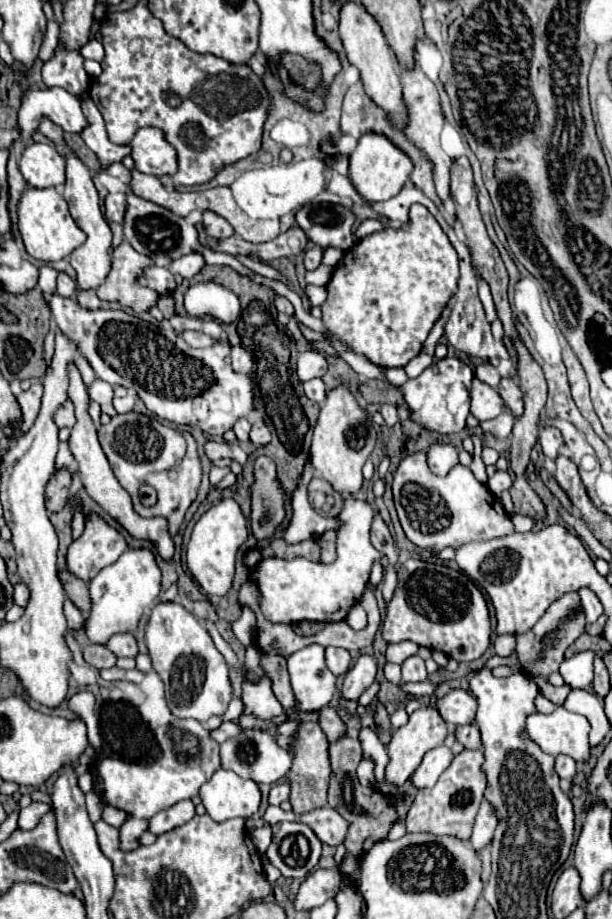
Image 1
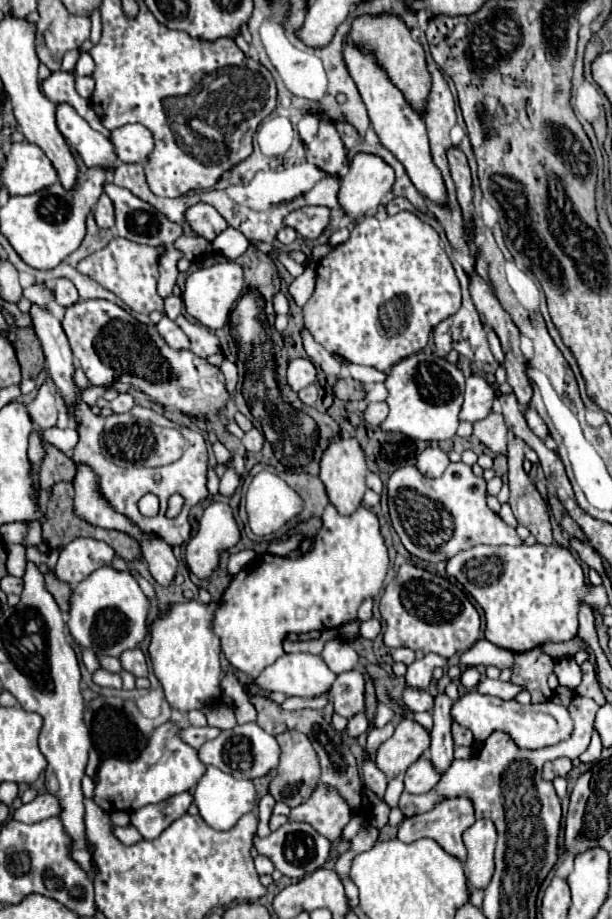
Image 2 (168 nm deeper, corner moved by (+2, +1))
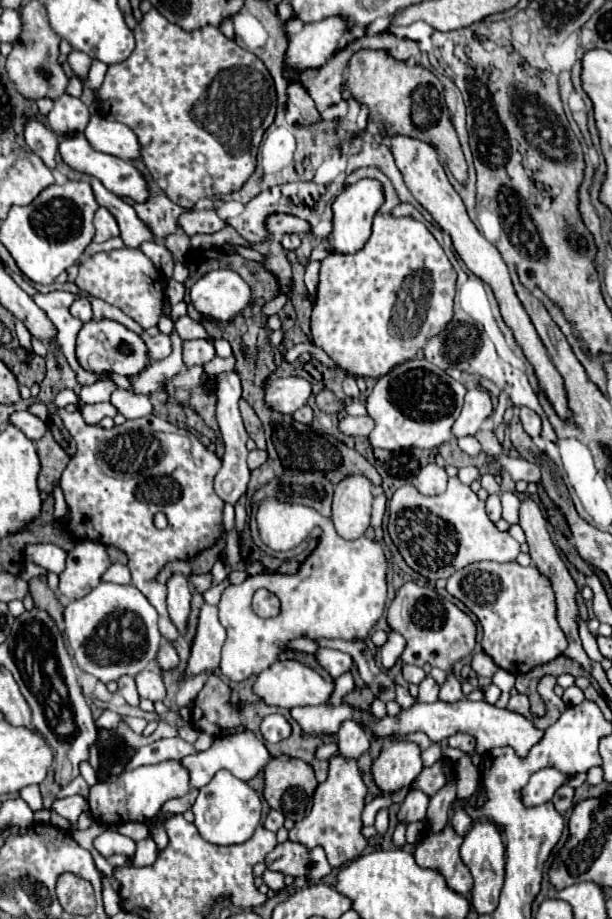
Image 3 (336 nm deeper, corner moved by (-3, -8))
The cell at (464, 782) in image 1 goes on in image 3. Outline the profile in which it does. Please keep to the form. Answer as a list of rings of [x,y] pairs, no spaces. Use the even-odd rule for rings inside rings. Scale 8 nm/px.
[[[448,825],[442,833],[428,833],[418,845],[414,859],[424,869],[438,869],[442,877],[446,877],[446,885],[456,893],[468,895],[474,881],[468,867],[460,859],[462,837],[454,833],[452,825]]]

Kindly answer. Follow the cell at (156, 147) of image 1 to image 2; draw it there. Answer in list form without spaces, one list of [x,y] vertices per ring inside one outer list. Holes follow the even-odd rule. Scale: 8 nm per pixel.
[[[127,124],[111,132],[119,160],[127,164],[145,164],[153,152],[153,134],[141,124]]]

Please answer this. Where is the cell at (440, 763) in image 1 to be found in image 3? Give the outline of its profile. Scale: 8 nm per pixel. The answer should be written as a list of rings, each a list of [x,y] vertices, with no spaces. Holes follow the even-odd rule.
[[[412,789],[406,799],[402,801],[400,805],[400,811],[398,811],[398,823],[414,823],[414,821],[422,821],[426,817],[426,809],[428,809],[428,803],[430,799],[418,791],[418,789]]]

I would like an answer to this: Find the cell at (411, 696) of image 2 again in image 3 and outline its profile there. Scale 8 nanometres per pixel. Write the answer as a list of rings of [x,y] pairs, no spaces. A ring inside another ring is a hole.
[[[396,685],[396,703],[398,703],[402,709],[408,709],[408,707],[412,707],[412,705],[416,703],[416,699],[408,693],[406,687]]]

